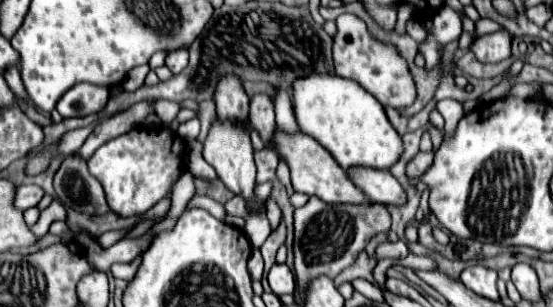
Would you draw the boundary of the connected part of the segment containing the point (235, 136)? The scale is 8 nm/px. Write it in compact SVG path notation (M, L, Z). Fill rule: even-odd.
M214 119L208 137L204 141L204 159L216 169L218 177L230 191L234 191L236 195L244 195L250 205L256 201L252 193L256 185L256 167L248 127L232 127L232 123L220 123L220 119Z

